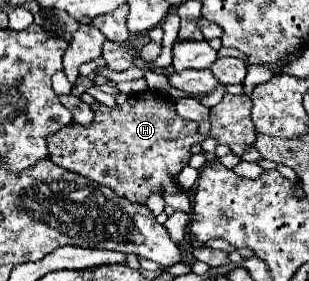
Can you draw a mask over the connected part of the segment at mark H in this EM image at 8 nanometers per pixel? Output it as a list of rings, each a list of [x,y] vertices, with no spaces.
[[[145,90],[128,97],[124,105],[106,107],[94,103],[94,121],[90,125],[70,123],[62,131],[54,133],[48,141],[48,159],[58,167],[78,173],[98,185],[108,185],[120,197],[138,201],[140,205],[152,193],[180,193],[176,175],[188,165],[192,153],[190,147],[204,141],[198,135],[196,123],[178,125],[174,103],[153,90]]]

